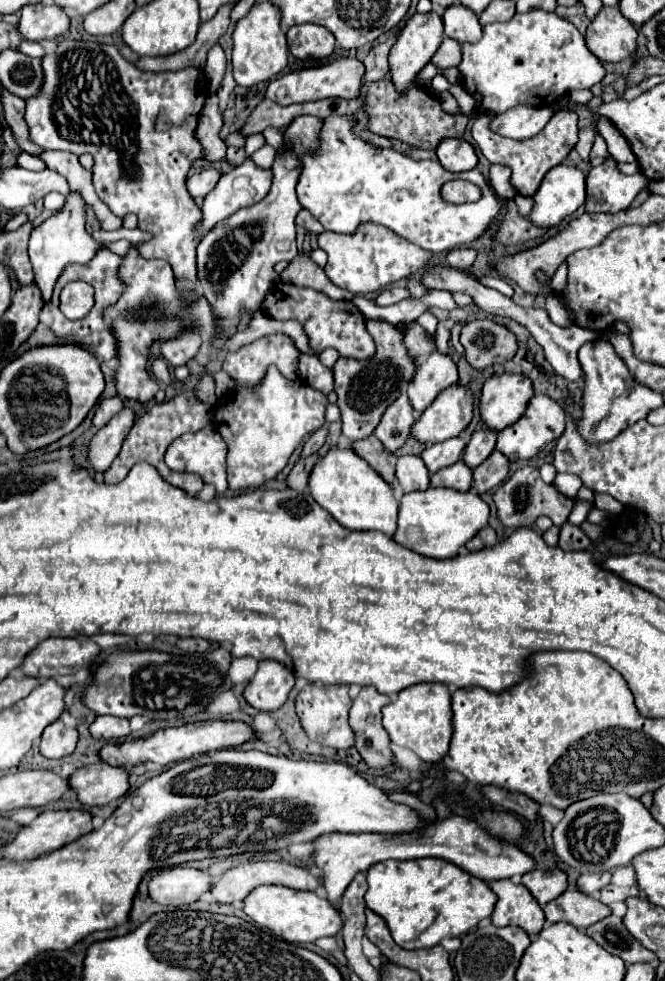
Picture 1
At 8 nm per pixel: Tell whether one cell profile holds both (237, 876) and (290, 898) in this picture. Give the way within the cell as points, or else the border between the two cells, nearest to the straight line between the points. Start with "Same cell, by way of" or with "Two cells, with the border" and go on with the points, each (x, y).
Two cells, with the border (242, 903), (248, 896), (248, 893), (252, 892), (252, 889), (264, 885), (281, 885), (297, 890), (314, 891)

